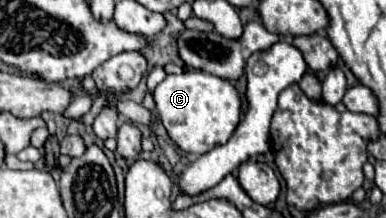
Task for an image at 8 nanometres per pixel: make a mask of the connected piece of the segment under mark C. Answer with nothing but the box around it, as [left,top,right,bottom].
[154,69,242,155]

